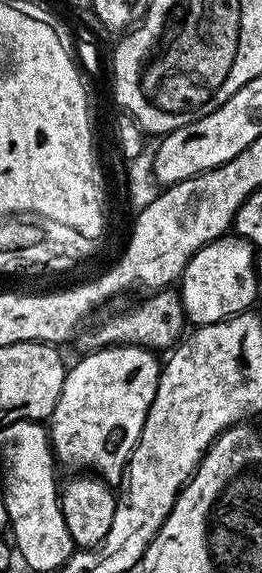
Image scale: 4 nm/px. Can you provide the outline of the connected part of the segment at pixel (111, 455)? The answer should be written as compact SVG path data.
M130 344L90 352L65 376L57 408L49 419L51 448L60 467L83 466L79 468L111 480L114 474L124 473L139 443L145 416L157 392L161 362L155 359L156 351Z

